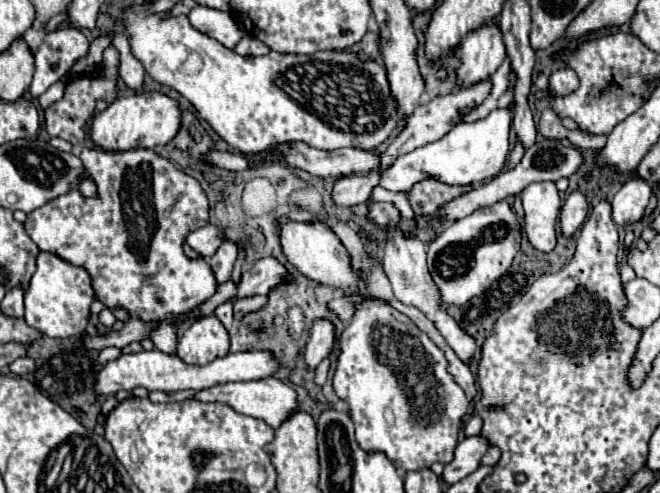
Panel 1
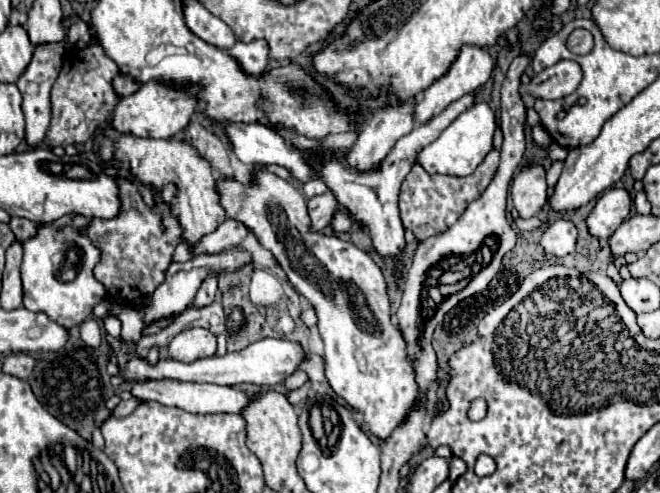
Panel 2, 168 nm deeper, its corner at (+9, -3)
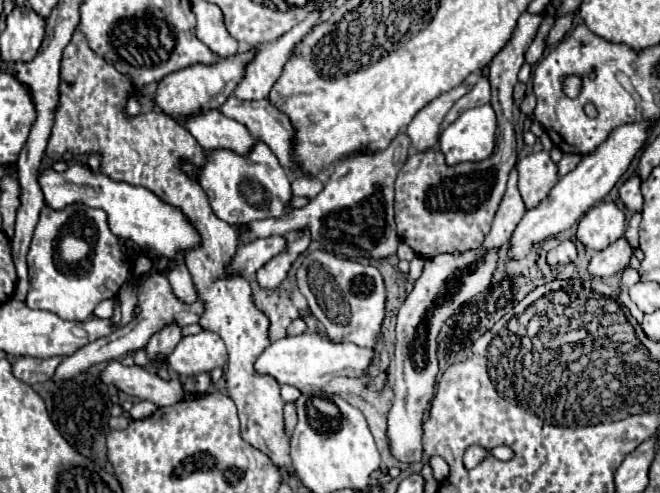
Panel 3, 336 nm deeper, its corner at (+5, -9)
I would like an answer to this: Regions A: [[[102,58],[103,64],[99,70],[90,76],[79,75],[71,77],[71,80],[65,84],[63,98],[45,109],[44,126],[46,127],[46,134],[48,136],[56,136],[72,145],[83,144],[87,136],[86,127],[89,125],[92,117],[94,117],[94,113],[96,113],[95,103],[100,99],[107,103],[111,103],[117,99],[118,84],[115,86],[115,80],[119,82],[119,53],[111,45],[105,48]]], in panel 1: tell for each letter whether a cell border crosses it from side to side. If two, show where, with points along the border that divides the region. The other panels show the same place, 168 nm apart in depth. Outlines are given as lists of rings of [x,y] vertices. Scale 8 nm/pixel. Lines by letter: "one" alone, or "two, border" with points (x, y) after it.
A: one

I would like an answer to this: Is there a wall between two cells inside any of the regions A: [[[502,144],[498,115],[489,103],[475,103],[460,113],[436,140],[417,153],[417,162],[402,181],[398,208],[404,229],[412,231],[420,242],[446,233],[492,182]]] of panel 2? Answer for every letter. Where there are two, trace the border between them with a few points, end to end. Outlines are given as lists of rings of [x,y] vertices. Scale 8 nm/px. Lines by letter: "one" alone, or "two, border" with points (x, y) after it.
A: two, border (497, 126), (492, 135), (491, 149), (469, 174), (454, 176), (430, 173), (416, 163)

